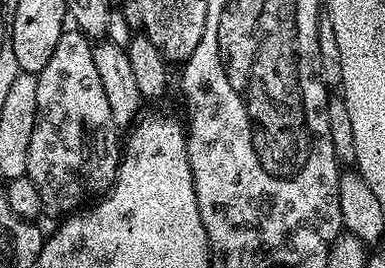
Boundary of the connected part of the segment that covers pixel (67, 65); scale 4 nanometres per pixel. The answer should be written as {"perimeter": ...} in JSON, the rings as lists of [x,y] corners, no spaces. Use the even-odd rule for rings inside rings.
{"perimeter":[[[66,29],[59,37],[59,45],[55,45],[55,53],[51,53],[51,61],[43,65],[36,77],[37,116],[31,133],[27,175],[39,189],[42,208],[64,216],[96,200],[113,186],[123,147],[95,69],[93,43],[83,32]]]}

